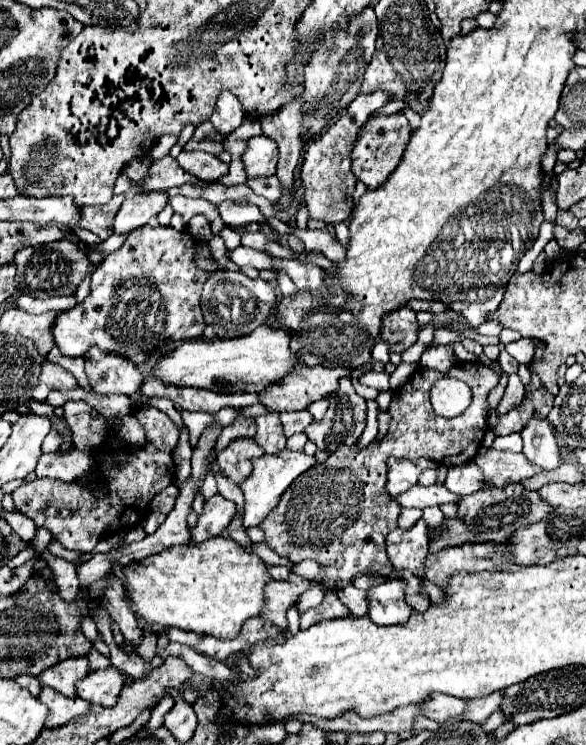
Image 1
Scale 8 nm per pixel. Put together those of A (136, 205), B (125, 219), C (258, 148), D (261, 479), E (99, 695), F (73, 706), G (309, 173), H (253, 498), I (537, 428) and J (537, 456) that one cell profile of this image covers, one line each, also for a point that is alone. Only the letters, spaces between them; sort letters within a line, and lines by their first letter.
A B
C
D H
E
F
G
I J

